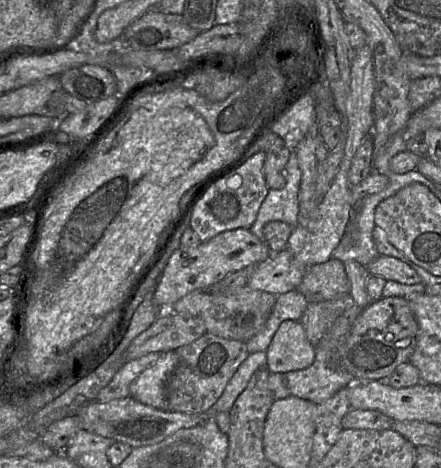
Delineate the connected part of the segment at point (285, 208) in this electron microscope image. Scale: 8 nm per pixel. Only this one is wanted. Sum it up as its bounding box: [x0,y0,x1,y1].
[250,151,302,243]

